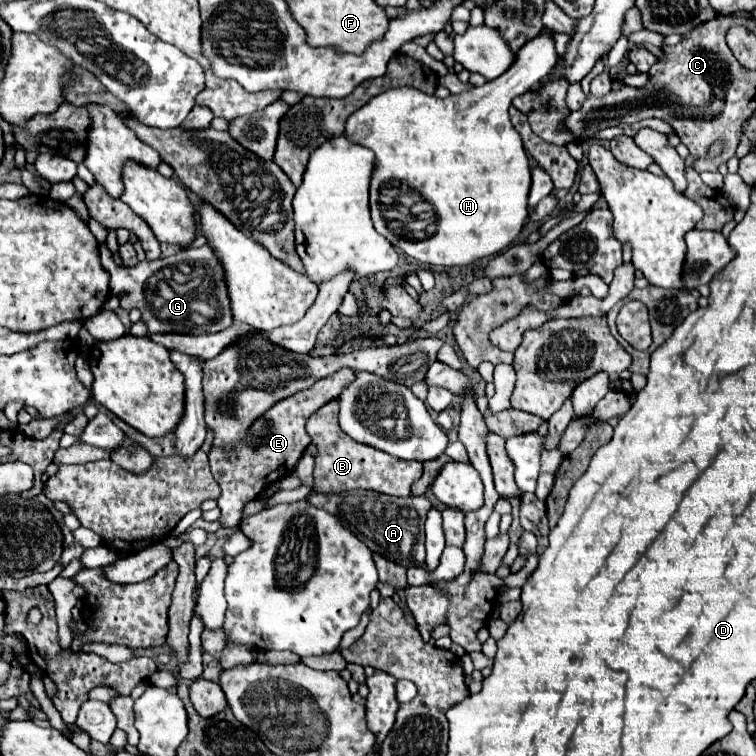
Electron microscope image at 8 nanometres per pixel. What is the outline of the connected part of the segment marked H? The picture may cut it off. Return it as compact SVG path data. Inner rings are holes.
M542 28L542 32L530 40L528 44L524 44L520 50L518 50L518 56L516 56L516 62L510 66L508 72L504 72L500 78L496 80L490 80L486 82L484 86L480 88L470 88L462 94L456 94L456 96L448 96L444 100L436 98L436 96L428 96L420 90L414 90L410 86L404 86L404 88L392 88L392 90L386 90L384 94L378 94L376 98L372 98L372 102L368 102L366 106L362 106L360 110L356 110L356 114L352 114L346 122L346 136L366 148L370 148L374 154L376 154L376 164L374 164L374 174L372 174L372 184L370 184L370 212L372 212L372 222L374 222L374 228L386 238L390 240L392 246L400 248L402 252L406 252L408 256L412 256L414 260L418 262L424 262L424 264L432 264L432 266L466 266L466 264L472 264L480 258L486 258L486 256L492 256L492 254L498 254L502 248L506 248L522 230L526 218L528 218L528 190L530 190L530 160L528 160L528 154L522 146L522 140L520 140L520 134L516 134L510 118L508 118L508 108L512 104L512 100L524 92L530 90L532 84L536 84L540 78L544 78L544 74L548 74L552 70L552 66L556 64L556 50L554 50L554 40L552 40L552 30L548 28ZM424 202L424 208L418 208L414 210L416 204Z

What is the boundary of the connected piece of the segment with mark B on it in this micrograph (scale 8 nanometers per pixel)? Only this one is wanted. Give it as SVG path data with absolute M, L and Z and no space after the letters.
M332 400L314 412L306 424L312 442L318 448L314 466L314 490L322 494L336 494L354 488L374 490L388 496L410 496L410 486L422 476L422 462L398 460L372 446L358 444L348 438L338 426L338 402Z

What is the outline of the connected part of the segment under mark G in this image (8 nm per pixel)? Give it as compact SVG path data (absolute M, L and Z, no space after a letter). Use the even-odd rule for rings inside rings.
M100 246L100 264L110 274L110 294L120 300L120 308L132 310L138 308L142 312L142 322L146 324L148 332L174 332L174 334L210 334L220 332L232 324L232 310L230 310L230 298L228 288L224 284L224 268L220 268L220 262L216 254L212 254L212 248L188 248L180 250L174 256L158 258L154 262L140 262L134 268L122 268L112 260L112 254L108 246Z

